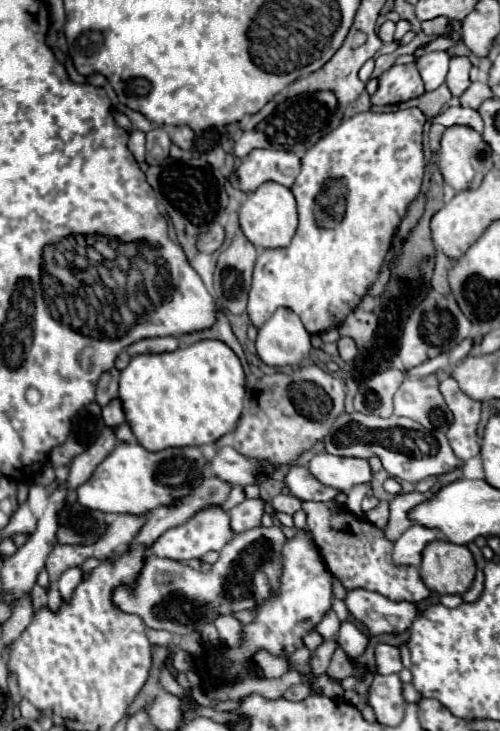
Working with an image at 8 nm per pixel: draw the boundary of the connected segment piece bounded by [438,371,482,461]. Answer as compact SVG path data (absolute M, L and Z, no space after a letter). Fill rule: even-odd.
M438 373L438 389L442 391L442 397L446 399L446 405L450 407L454 421L446 433L450 447L454 449L458 459L470 459L478 455L478 423L482 413L482 403L470 399L468 395L462 395L462 389L454 379L450 379L450 373Z

